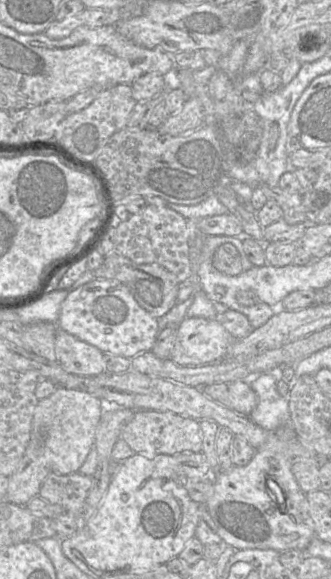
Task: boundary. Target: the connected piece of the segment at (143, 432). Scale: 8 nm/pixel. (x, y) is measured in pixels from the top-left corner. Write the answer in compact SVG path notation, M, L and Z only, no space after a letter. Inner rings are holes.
M135 411L131 419L122 427L120 439L135 454L150 458L157 455L200 453L202 451L199 421L172 412Z

